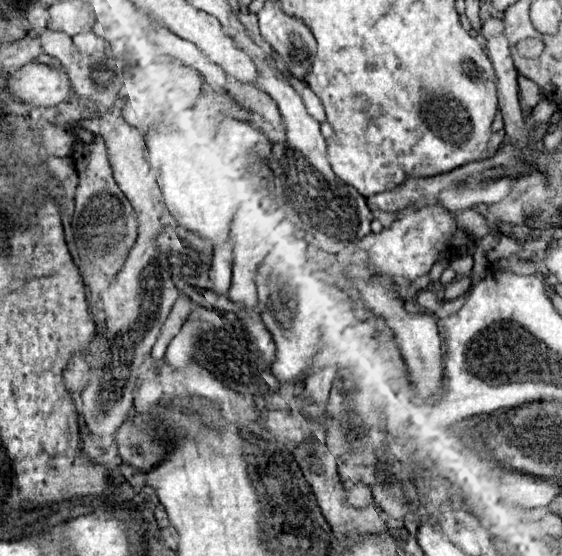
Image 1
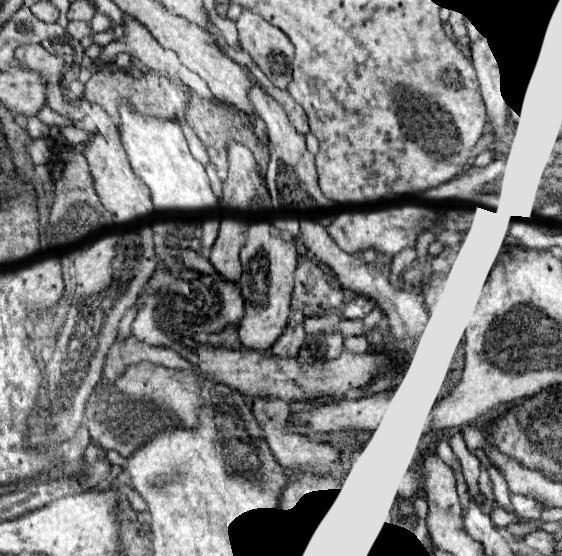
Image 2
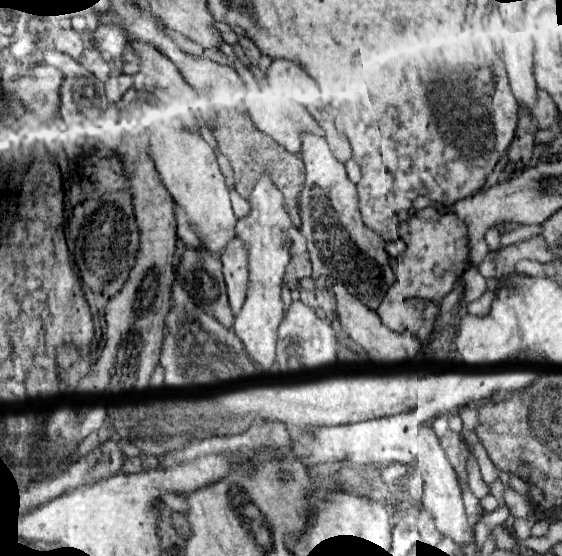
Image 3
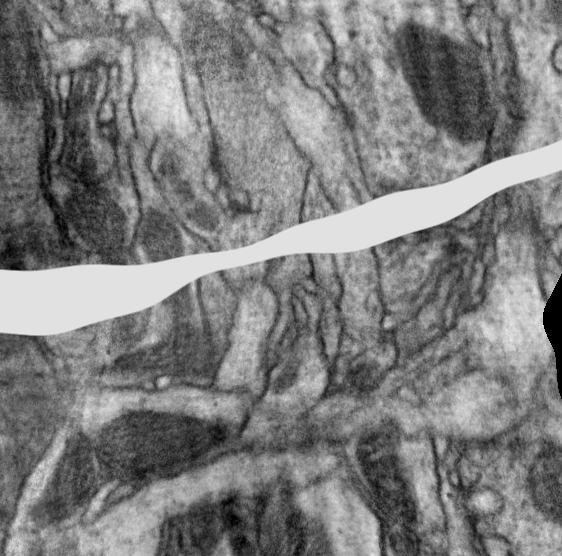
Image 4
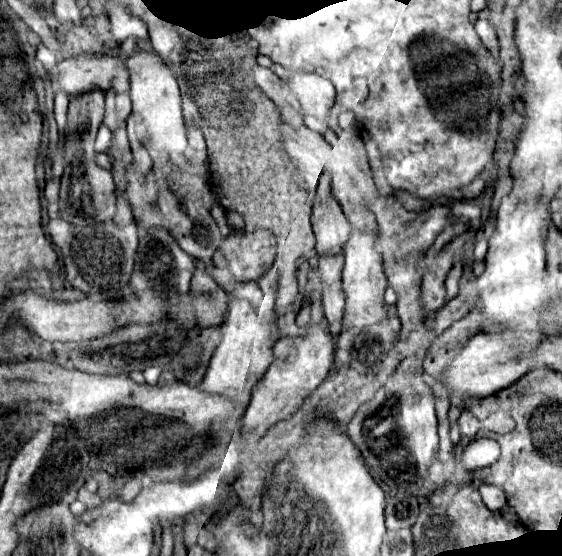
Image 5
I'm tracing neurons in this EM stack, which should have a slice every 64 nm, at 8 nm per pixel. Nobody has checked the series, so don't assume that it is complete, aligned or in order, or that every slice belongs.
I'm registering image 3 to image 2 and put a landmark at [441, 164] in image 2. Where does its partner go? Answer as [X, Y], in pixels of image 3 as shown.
[476, 168]

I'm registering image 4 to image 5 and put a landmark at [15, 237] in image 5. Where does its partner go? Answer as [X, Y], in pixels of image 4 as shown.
[15, 197]

